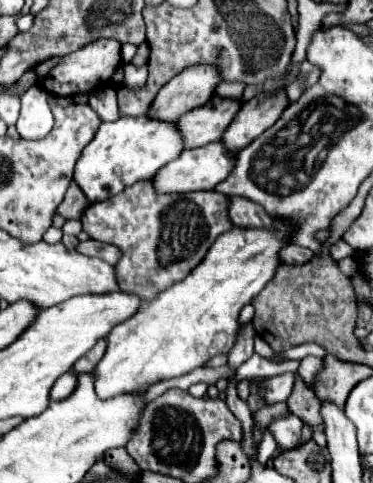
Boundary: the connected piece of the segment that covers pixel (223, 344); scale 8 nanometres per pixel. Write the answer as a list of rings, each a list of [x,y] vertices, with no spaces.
[[[274,221],[274,225],[276,231],[250,231],[234,227],[232,231],[222,233],[210,247],[204,261],[188,277],[184,277],[174,287],[162,291],[154,301],[144,303],[140,311],[132,315],[132,319],[126,319],[124,323],[116,325],[106,337],[108,351],[104,353],[104,359],[92,371],[96,395],[100,399],[112,399],[122,393],[144,393],[158,381],[190,373],[192,369],[202,367],[214,355],[230,351],[236,341],[236,331],[240,327],[240,309],[264,289],[264,285],[274,277],[276,267],[282,263],[278,259],[278,251],[288,243],[288,227],[278,221]]]

